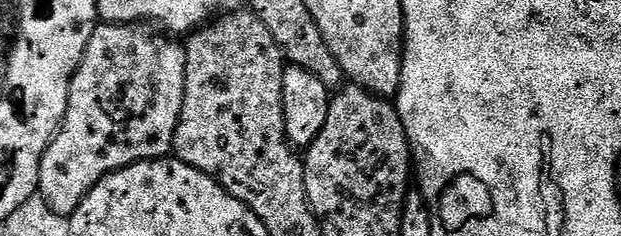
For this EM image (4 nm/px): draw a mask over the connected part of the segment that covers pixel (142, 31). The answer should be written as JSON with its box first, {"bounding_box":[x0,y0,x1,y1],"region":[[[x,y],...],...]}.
{"bounding_box":[37,23,187,218],"region":[[[143,23],[96,24],[85,47],[85,55],[71,76],[63,123],[39,160],[37,193],[57,215],[70,218],[87,192],[108,173],[115,173],[138,161],[154,161],[156,157],[166,157],[172,152],[185,91],[187,58],[186,48],[175,41],[178,40]]]}

